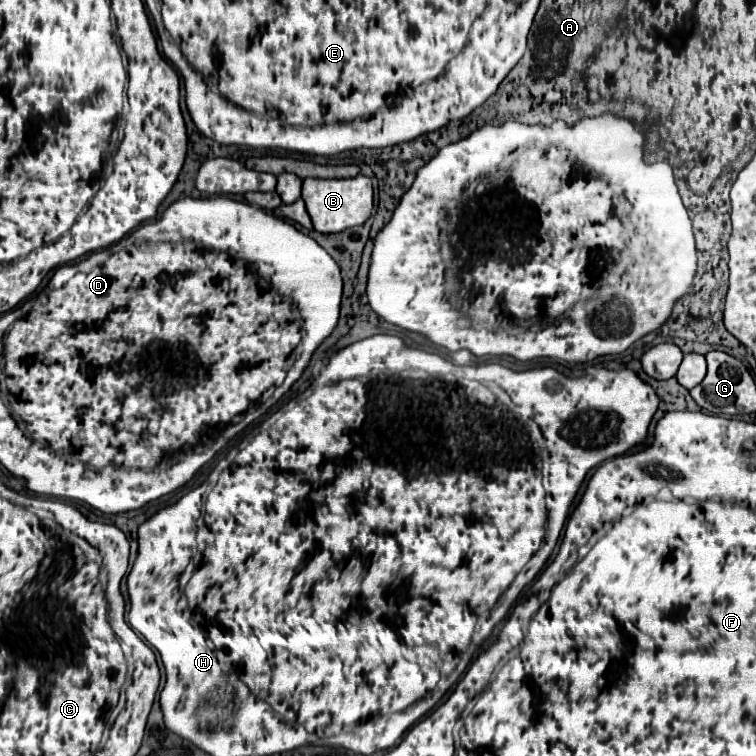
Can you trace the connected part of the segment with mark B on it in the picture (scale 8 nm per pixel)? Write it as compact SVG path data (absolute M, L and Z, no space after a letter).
M356 175L352 179L304 179L302 183L302 199L306 201L308 215L314 223L314 229L320 233L340 233L348 227L356 227L368 221L372 215L374 191L372 183L364 175Z

